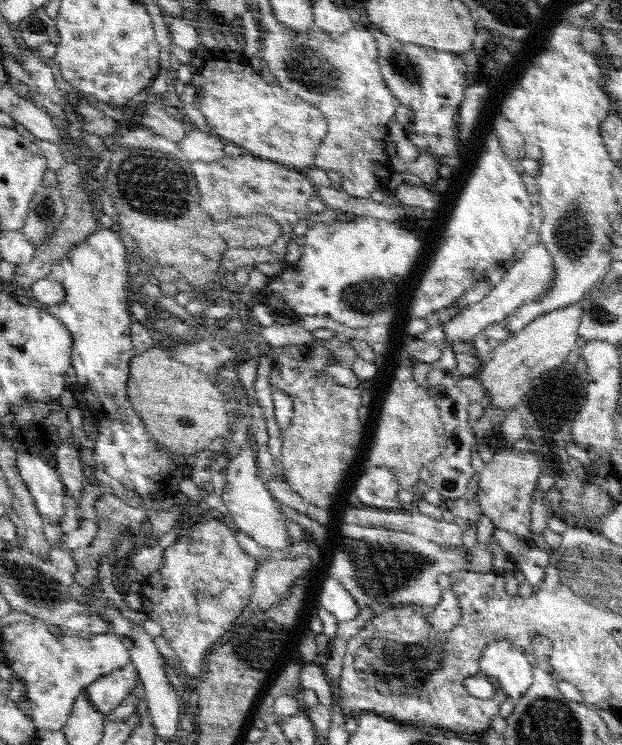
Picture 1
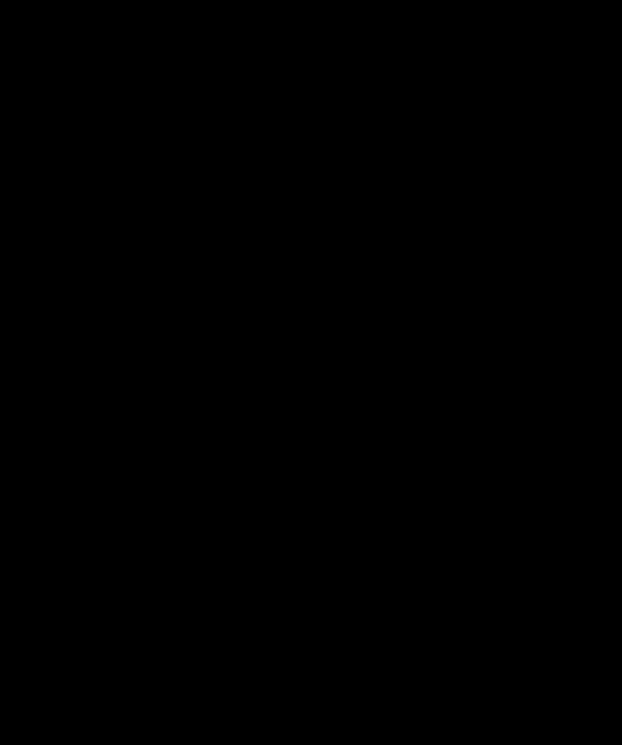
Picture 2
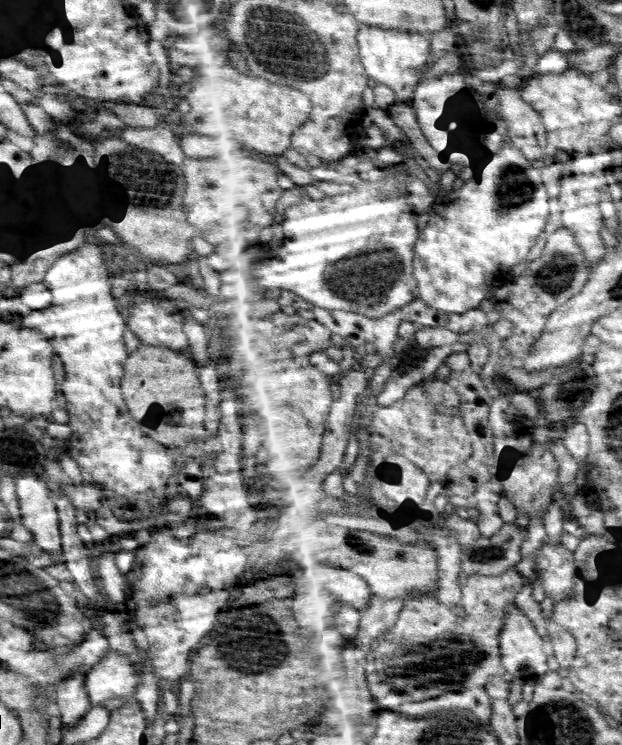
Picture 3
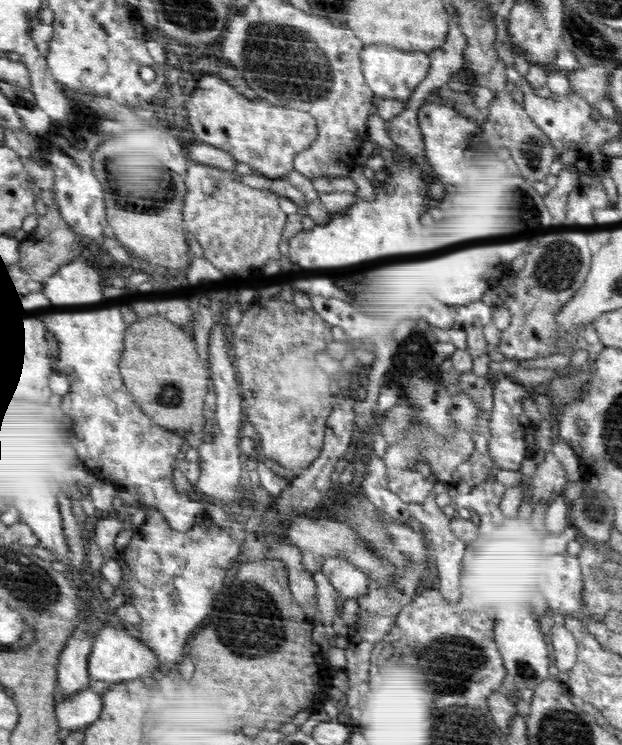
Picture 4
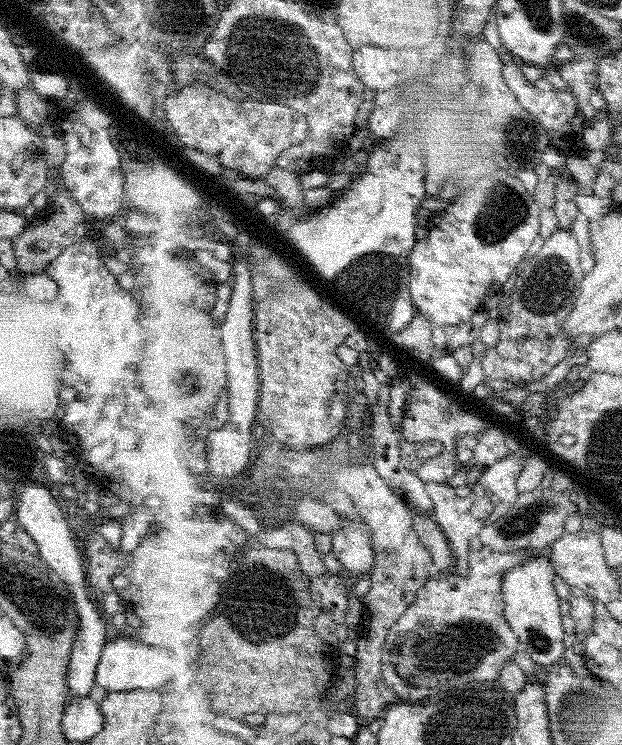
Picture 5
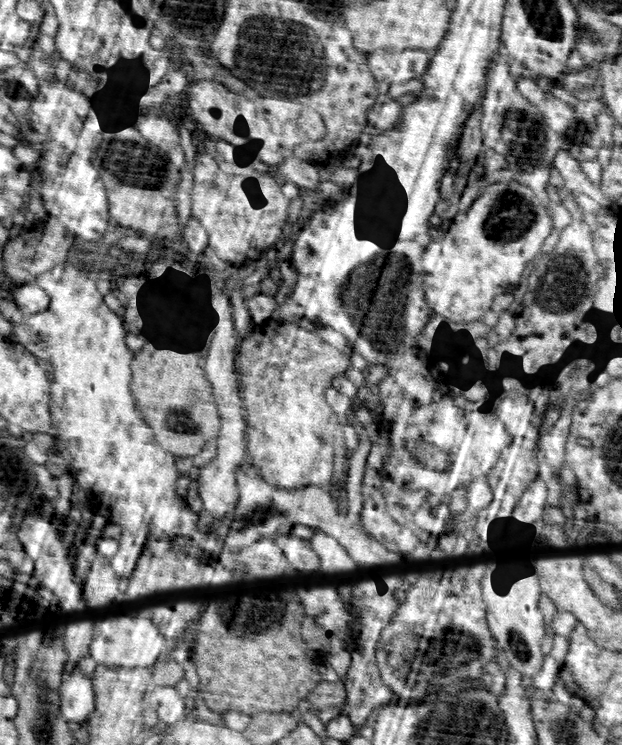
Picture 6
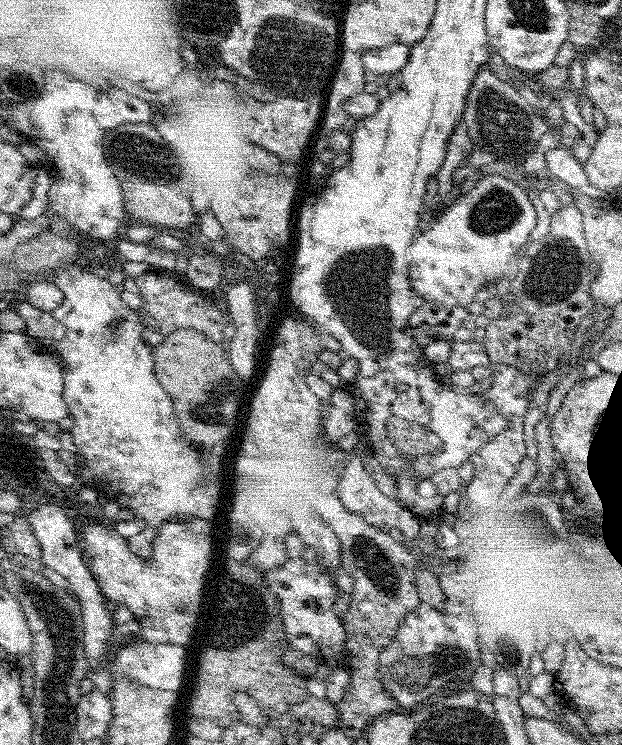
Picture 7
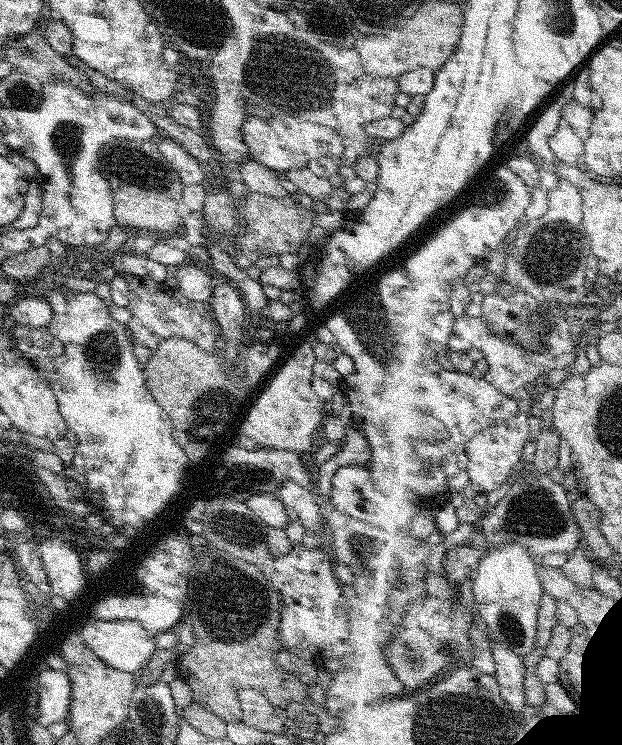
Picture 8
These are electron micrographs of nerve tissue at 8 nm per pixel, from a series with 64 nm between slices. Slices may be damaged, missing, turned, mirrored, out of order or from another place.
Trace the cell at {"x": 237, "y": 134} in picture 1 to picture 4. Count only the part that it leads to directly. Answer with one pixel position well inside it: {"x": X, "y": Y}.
{"x": 269, "y": 138}

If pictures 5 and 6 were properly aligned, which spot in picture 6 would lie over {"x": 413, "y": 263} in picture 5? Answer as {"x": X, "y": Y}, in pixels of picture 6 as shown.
{"x": 424, "y": 265}

